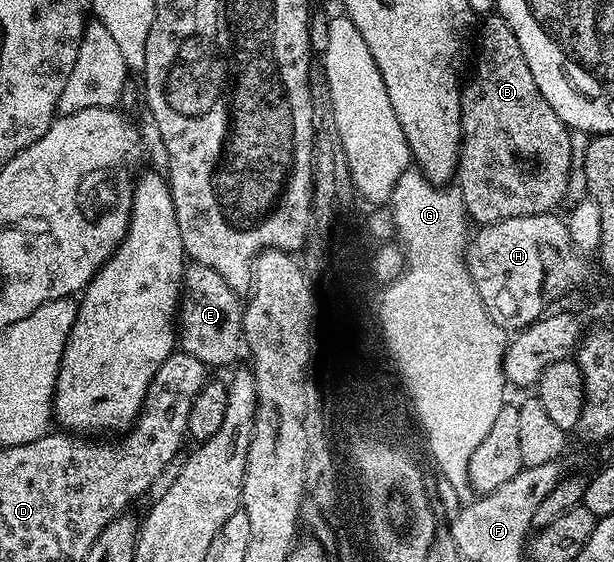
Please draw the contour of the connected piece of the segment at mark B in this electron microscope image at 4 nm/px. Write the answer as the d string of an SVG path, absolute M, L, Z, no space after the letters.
M498 16L484 17L482 22L479 46L483 51L475 62L471 83L461 90L463 143L457 190L463 195L468 219L475 224L522 214L546 214L554 211L567 194L573 134L561 116L549 108L549 100L541 96L513 28Z

